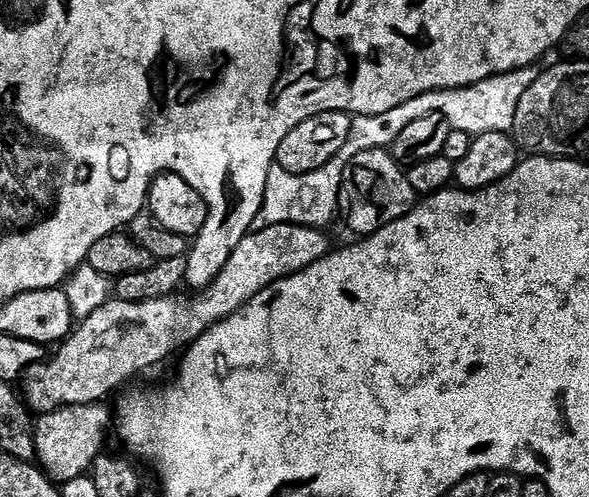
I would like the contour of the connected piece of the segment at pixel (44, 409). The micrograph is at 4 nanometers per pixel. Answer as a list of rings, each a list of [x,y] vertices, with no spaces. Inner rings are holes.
[[[282,223],[281,225],[269,225],[268,227],[260,226],[258,229],[252,230],[251,234],[246,235],[246,237],[243,238],[241,245],[237,245],[237,249],[233,249],[233,253],[229,257],[225,267],[221,269],[218,277],[214,279],[210,285],[202,288],[202,290],[196,294],[199,296],[196,297],[195,303],[190,303],[189,300],[182,299],[182,294],[179,293],[166,295],[165,297],[157,297],[156,299],[150,299],[149,301],[121,301],[120,299],[114,297],[108,299],[107,303],[105,305],[101,305],[101,307],[97,309],[95,313],[89,313],[89,317],[82,319],[82,321],[78,324],[79,328],[76,326],[74,330],[68,334],[67,338],[62,340],[62,342],[60,342],[58,346],[52,350],[56,350],[52,353],[52,355],[50,352],[50,354],[44,357],[40,363],[34,363],[33,366],[27,368],[27,370],[23,372],[21,376],[21,384],[23,383],[23,387],[21,386],[21,398],[23,402],[27,404],[28,408],[30,408],[30,410],[34,412],[36,416],[40,416],[48,415],[49,412],[56,411],[62,407],[72,407],[73,405],[89,405],[90,403],[97,403],[106,400],[108,398],[106,395],[109,394],[110,391],[113,391],[117,387],[121,386],[126,379],[131,378],[133,375],[139,375],[142,373],[142,371],[149,370],[150,367],[157,366],[162,359],[169,358],[175,350],[178,352],[180,348],[182,348],[184,344],[186,344],[188,340],[192,338],[192,336],[200,335],[201,333],[209,330],[214,323],[220,323],[222,319],[228,319],[233,312],[239,311],[240,308],[244,307],[245,304],[247,304],[247,302],[254,297],[254,295],[259,293],[261,289],[270,285],[270,283],[276,283],[278,279],[283,279],[285,276],[292,275],[298,271],[304,271],[305,268],[310,265],[310,263],[315,263],[321,257],[325,257],[328,251],[332,250],[333,243],[330,243],[330,241],[327,240],[323,235],[326,234],[324,234],[324,232],[318,227],[302,227],[296,223]]]

